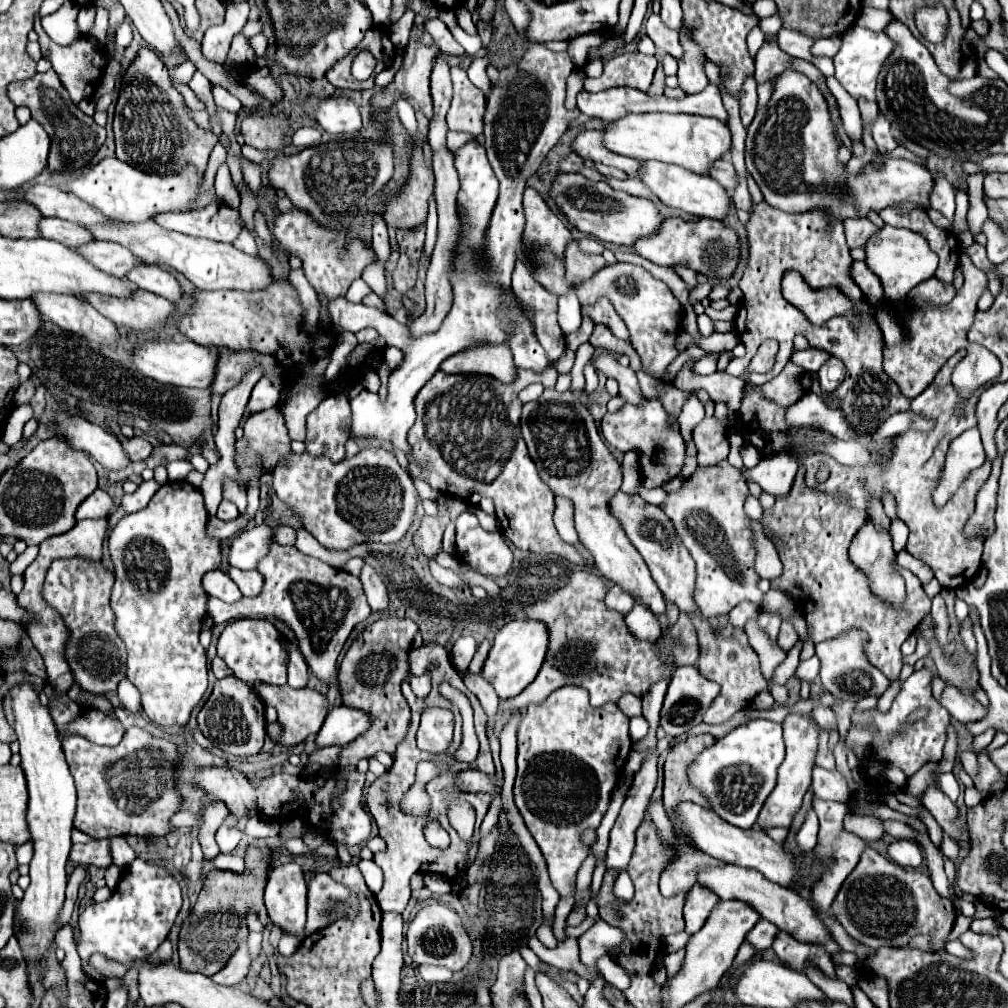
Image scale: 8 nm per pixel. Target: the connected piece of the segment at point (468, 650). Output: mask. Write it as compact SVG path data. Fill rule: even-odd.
M461 637L455 641L453 649L451 649L451 657L453 657L453 663L459 671L467 671L473 655L477 651L477 643L473 637Z

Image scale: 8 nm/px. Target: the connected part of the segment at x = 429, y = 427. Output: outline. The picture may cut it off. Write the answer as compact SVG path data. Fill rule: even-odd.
M551 365L543 373L533 373L529 369L517 369L517 377L511 383L503 383L489 375L477 375L477 373L465 373L465 375L449 375L443 371L437 371L425 387L415 397L415 409L417 409L417 421L407 433L407 441L411 447L409 453L409 473L425 483L429 483L433 489L437 489L445 497L461 499L469 505L477 505L483 497L491 497L495 501L497 519L501 533L523 551L533 553L555 553L571 563L585 565L583 557L577 553L577 549L565 541L561 541L555 525L553 525L553 511L555 501L553 493L545 487L545 483L539 479L537 467L531 461L527 453L527 445L521 439L519 431L519 417L523 403L519 401L519 391L525 389L531 383L543 383L545 387L553 387L557 381L557 369ZM421 459L429 459L431 467L429 473L421 475L419 463Z

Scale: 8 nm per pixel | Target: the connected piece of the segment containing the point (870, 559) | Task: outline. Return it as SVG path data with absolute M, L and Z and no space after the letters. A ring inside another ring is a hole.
M867 517L863 527L857 531L851 547L849 547L849 557L851 561L867 575L873 593L877 593L881 599L885 599L891 605L901 605L905 599L905 581L897 575L897 571L893 569L891 561L895 559L895 551L893 551L893 541L891 541L891 533L885 529L877 529L873 519Z

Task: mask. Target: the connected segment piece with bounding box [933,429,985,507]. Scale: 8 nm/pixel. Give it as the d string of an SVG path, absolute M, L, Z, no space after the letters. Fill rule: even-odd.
M969 429L969 431L961 433L949 445L947 459L941 469L941 479L937 481L937 485L933 489L933 503L937 507L943 507L955 495L955 491L963 485L963 479L971 471L979 469L983 465L983 461L985 461L985 451L981 445L979 429Z

